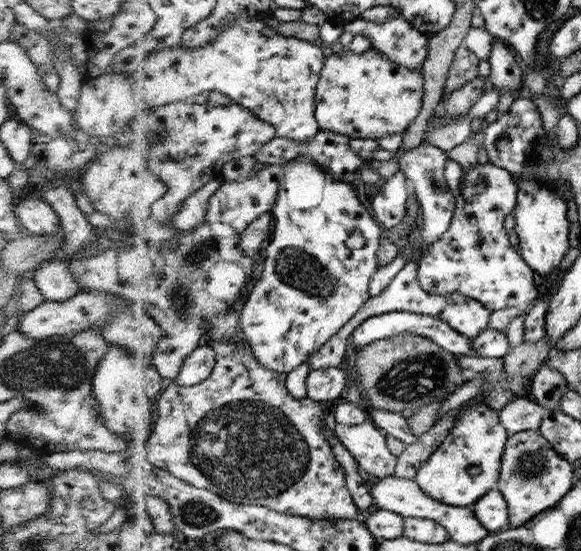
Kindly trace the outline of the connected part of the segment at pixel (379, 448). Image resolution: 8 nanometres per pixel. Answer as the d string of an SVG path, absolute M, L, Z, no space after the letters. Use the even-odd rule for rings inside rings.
M337 422L335 431L367 477L375 480L393 475L398 457L391 454L389 438L375 422L359 425Z

